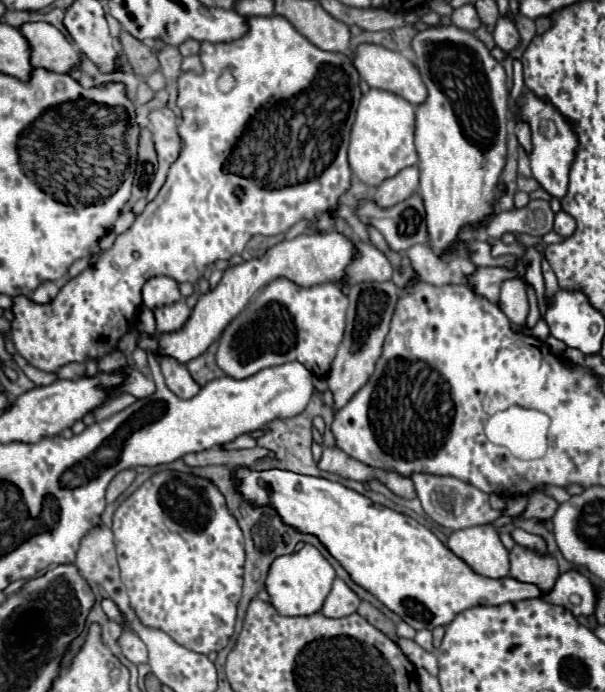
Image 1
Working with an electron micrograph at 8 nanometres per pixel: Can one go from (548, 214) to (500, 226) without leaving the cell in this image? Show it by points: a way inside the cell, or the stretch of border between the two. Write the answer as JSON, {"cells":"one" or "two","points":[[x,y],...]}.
{"cells":"one","points":[[525,211]]}

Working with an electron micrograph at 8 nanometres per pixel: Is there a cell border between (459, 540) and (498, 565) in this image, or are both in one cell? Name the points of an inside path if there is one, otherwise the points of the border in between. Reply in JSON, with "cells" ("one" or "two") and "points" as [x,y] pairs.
{"cells":"one","points":[[479,551]]}

